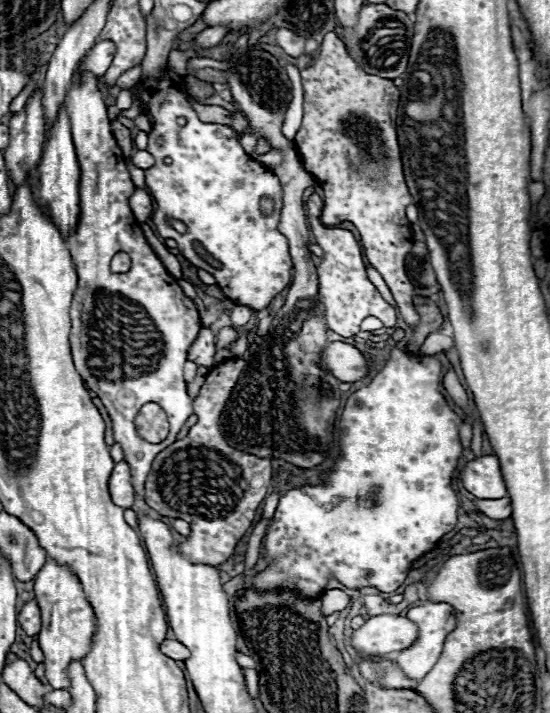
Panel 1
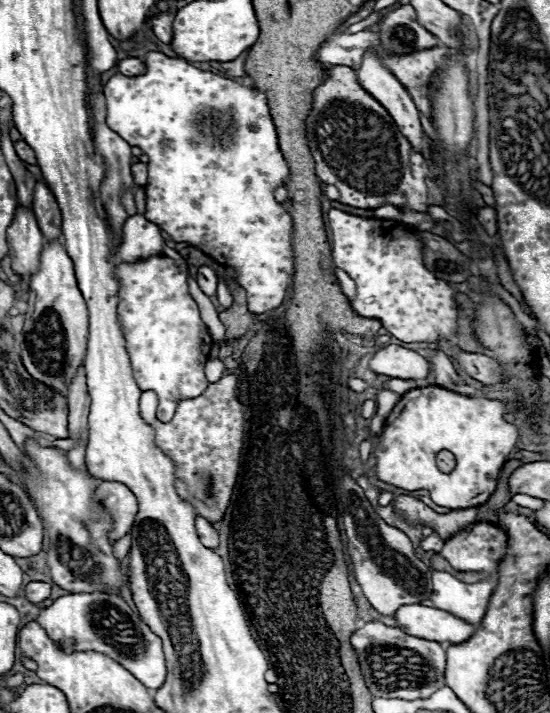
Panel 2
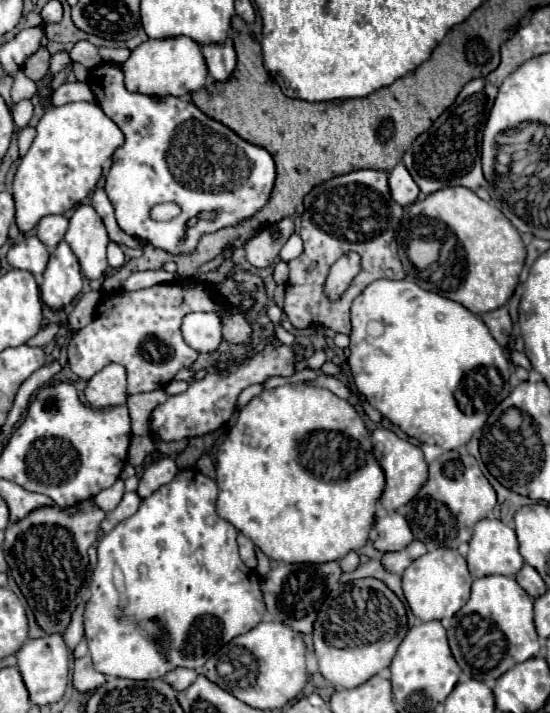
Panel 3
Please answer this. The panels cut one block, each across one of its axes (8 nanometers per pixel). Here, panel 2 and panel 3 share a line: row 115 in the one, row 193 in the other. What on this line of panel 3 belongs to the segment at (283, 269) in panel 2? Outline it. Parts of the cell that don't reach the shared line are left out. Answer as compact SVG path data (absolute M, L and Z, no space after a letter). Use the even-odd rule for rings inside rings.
M100 64L90 70L88 74L88 86L94 92L94 98L98 106L104 110L104 114L124 132L124 144L114 150L112 154L112 168L106 176L106 194L116 210L118 226L138 238L144 240L156 248L162 248L172 254L184 254L192 252L202 238L202 234L216 232L224 226L232 226L242 218L248 218L256 214L270 198L276 170L272 156L254 144L248 144L242 140L236 132L226 128L224 124L208 118L204 112L200 112L192 102L180 100L180 98L166 98L158 100L144 94L134 94L124 88L124 74L122 68L116 64ZM162 202L176 202L180 206L180 216L168 220L168 222L156 222L150 218L150 208ZM198 212L212 212L216 218L212 220L198 220L194 228L188 228L188 218L196 216Z

